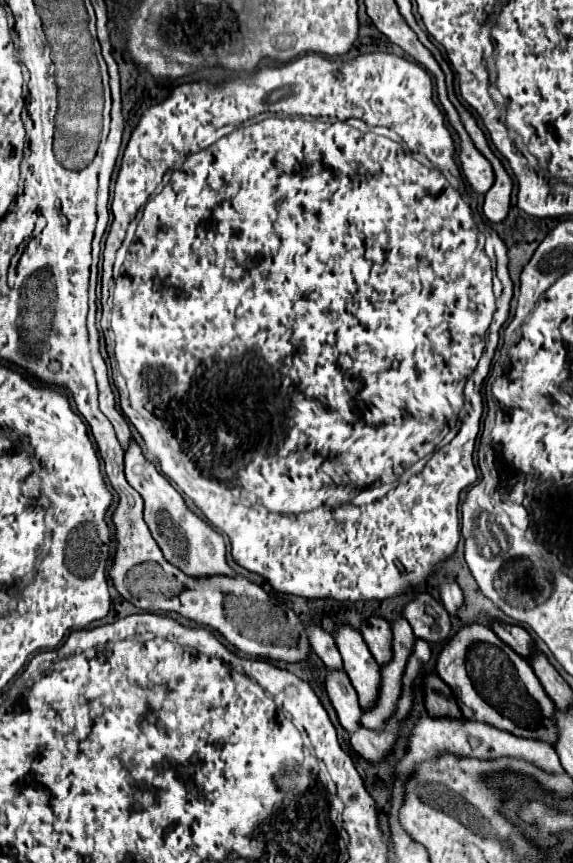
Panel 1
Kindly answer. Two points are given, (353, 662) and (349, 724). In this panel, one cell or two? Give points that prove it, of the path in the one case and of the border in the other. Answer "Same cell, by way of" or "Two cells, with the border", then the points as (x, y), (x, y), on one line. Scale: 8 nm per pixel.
Two cells, with the border (343, 669), (346, 672), (346, 675), (350, 678), (350, 683), (354, 686), (354, 689), (356, 690), (360, 707), (363, 710)

